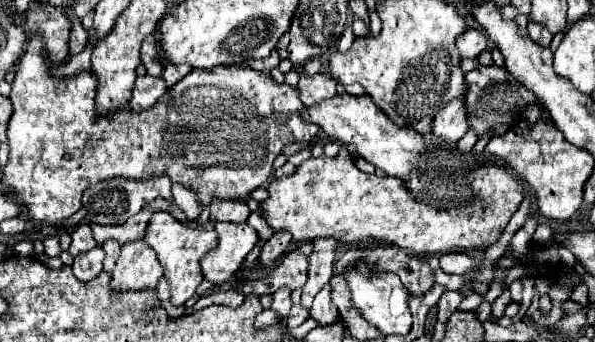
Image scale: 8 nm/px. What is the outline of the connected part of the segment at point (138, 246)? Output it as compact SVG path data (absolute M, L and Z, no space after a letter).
M138 240L122 246L110 288L116 298L124 292L154 292L160 278L162 266L158 266L158 258L154 258L154 252Z

